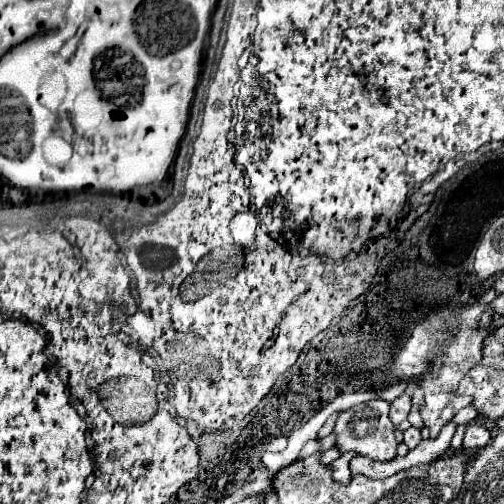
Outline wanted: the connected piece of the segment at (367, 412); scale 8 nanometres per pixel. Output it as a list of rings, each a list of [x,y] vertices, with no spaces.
[[[373,399],[367,403],[361,403],[357,407],[351,407],[343,411],[337,419],[335,433],[337,433],[337,445],[343,453],[345,451],[357,451],[361,455],[377,461],[391,461],[397,456],[397,440],[393,435],[393,423],[387,417],[389,413],[389,403],[381,399]]]

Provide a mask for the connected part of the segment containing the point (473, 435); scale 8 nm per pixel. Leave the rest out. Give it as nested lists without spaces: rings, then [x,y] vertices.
[[[469,423],[465,429],[465,439],[463,439],[463,447],[465,449],[481,449],[485,445],[489,445],[491,435],[489,429],[477,425],[477,423]]]

